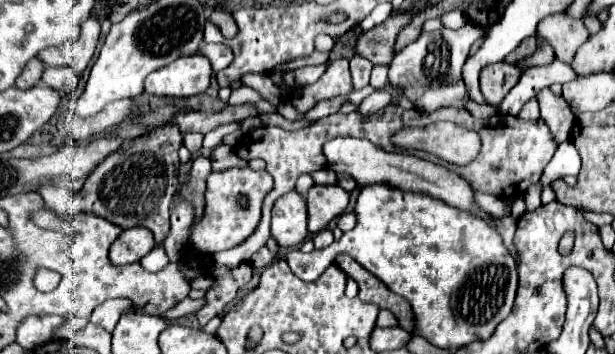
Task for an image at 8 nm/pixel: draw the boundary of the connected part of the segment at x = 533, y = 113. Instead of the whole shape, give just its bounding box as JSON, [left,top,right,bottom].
[518,97,540,121]

